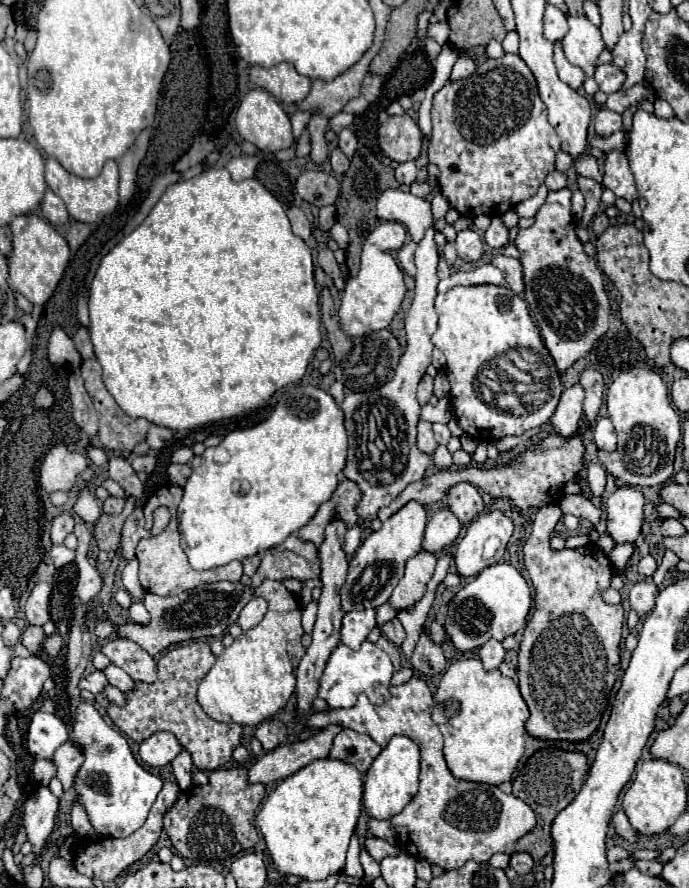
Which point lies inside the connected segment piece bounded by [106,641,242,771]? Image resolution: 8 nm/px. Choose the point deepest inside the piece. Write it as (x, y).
(169, 704)

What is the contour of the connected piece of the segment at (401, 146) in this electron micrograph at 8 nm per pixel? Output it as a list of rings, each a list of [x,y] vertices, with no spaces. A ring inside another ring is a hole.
[[[404,113],[400,117],[388,117],[380,125],[378,143],[390,159],[404,163],[420,155],[422,133],[420,133],[418,123],[408,113]]]

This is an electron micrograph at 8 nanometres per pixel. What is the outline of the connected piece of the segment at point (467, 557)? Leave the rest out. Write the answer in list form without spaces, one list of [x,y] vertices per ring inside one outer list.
[[[502,511],[478,515],[456,549],[454,563],[460,577],[476,577],[484,567],[498,563],[514,531],[512,521]]]

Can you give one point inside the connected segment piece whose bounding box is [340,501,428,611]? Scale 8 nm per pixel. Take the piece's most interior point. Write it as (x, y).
(376, 567)

